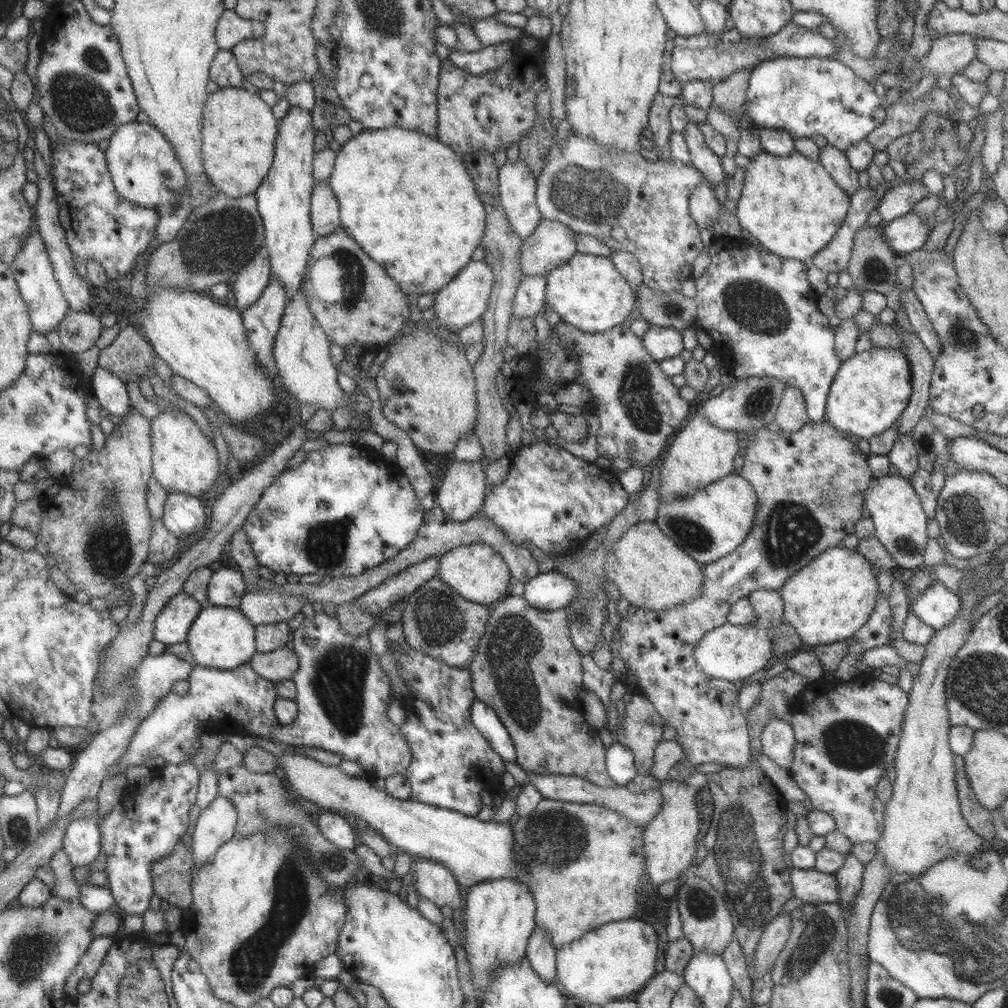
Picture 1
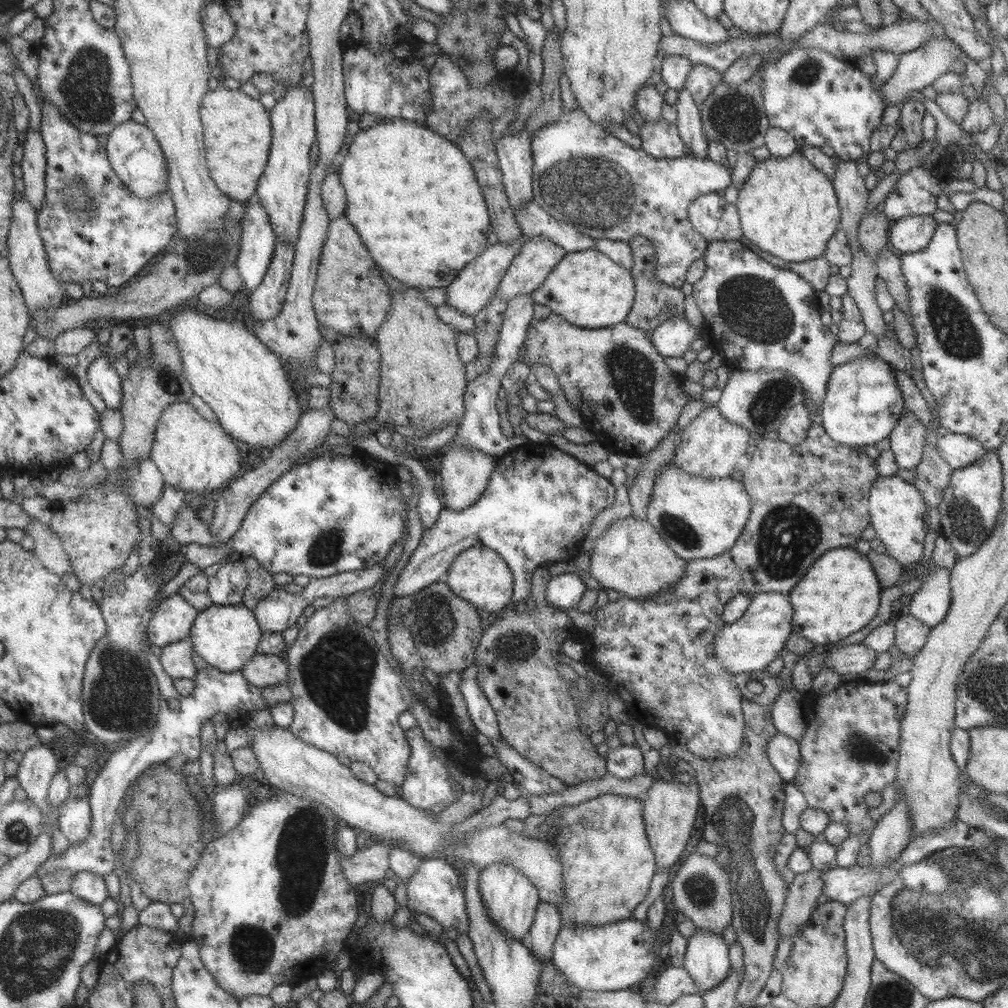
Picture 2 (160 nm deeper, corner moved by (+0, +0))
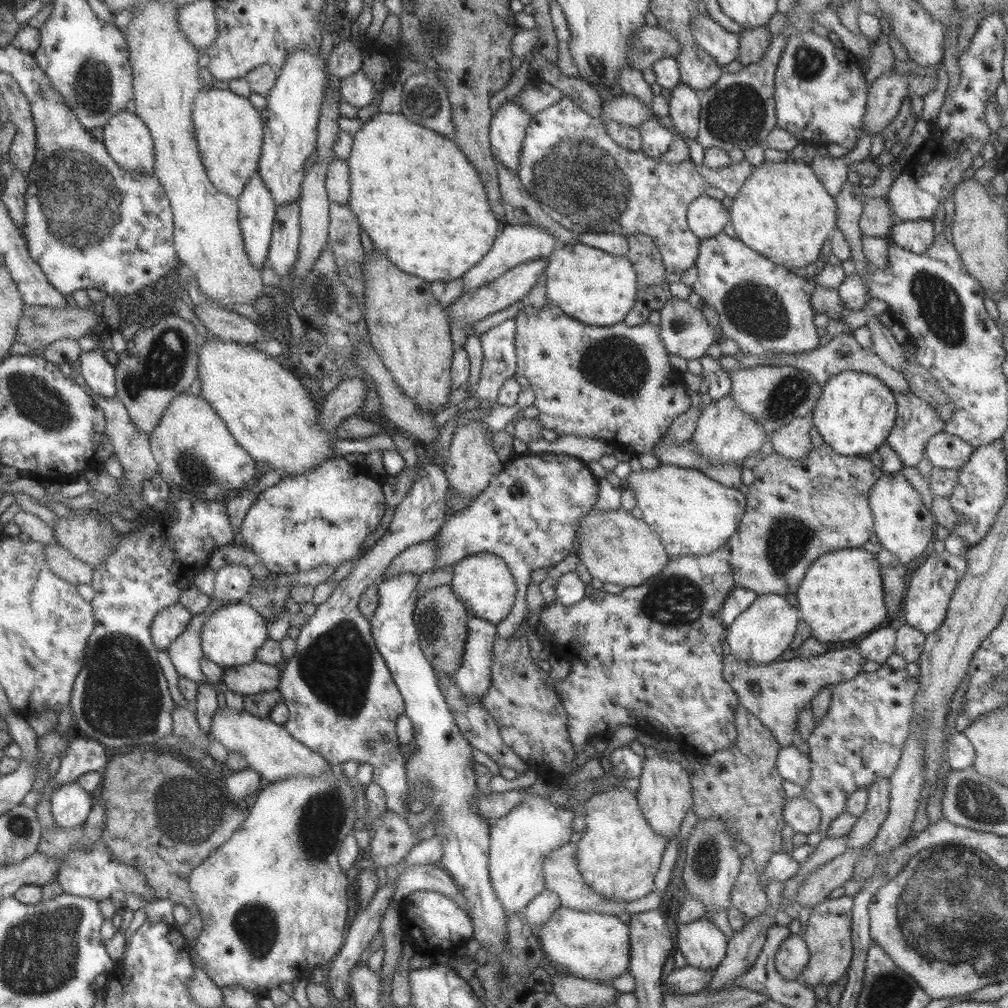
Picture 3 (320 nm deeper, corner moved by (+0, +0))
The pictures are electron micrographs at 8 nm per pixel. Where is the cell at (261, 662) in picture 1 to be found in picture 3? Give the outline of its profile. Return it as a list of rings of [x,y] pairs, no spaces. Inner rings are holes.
[[[253,660],[249,664],[225,669],[222,684],[224,689],[241,697],[269,692],[278,687],[280,672],[281,666]]]

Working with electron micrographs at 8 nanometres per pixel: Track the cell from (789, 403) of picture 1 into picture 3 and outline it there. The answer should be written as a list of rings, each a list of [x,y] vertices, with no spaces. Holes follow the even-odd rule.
[[[810,415],[791,420],[785,426],[781,426],[768,438],[775,453],[784,459],[796,460],[805,457],[811,450],[809,429],[812,418]]]

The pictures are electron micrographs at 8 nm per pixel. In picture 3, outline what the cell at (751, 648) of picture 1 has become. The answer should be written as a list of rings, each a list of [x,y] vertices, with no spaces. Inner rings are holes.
[[[778,594],[758,595],[735,620],[726,626],[727,632],[723,641],[726,650],[729,650],[738,661],[753,661],[765,664],[779,659],[787,650],[789,642],[795,634],[795,625],[799,619],[799,612]]]

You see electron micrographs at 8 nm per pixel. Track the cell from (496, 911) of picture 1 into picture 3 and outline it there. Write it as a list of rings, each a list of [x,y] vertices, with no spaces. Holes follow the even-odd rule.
[[[519,790],[522,801],[494,820],[489,831],[488,874],[495,898],[509,914],[523,912],[525,906],[544,890],[541,868],[544,860],[558,846],[567,844],[573,834],[571,820],[575,812],[571,808],[552,803],[543,795]]]

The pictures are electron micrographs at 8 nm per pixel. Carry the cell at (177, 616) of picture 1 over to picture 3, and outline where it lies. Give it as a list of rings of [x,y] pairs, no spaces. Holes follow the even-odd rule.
[[[178,602],[158,612],[150,624],[150,635],[158,650],[166,649],[177,636],[185,630],[192,617],[182,604]]]

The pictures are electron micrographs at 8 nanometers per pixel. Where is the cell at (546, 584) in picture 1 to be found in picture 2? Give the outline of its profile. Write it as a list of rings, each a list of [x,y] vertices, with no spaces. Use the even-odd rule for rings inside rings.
[[[564,572],[552,576],[547,582],[545,598],[553,606],[564,610],[576,608],[585,592],[585,585],[579,579],[579,575],[572,572]]]

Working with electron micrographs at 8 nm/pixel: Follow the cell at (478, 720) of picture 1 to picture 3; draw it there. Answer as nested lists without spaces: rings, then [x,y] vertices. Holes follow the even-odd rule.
[[[469,615],[466,620],[466,637],[463,645],[462,663],[454,673],[454,683],[464,695],[483,696],[488,689],[491,671],[491,655],[496,626]]]

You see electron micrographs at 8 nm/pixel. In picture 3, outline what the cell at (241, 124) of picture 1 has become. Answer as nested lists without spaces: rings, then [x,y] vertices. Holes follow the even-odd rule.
[[[212,86],[205,88],[193,102],[191,120],[209,182],[218,192],[236,200],[248,178],[258,170],[263,134],[259,111],[248,98]]]

